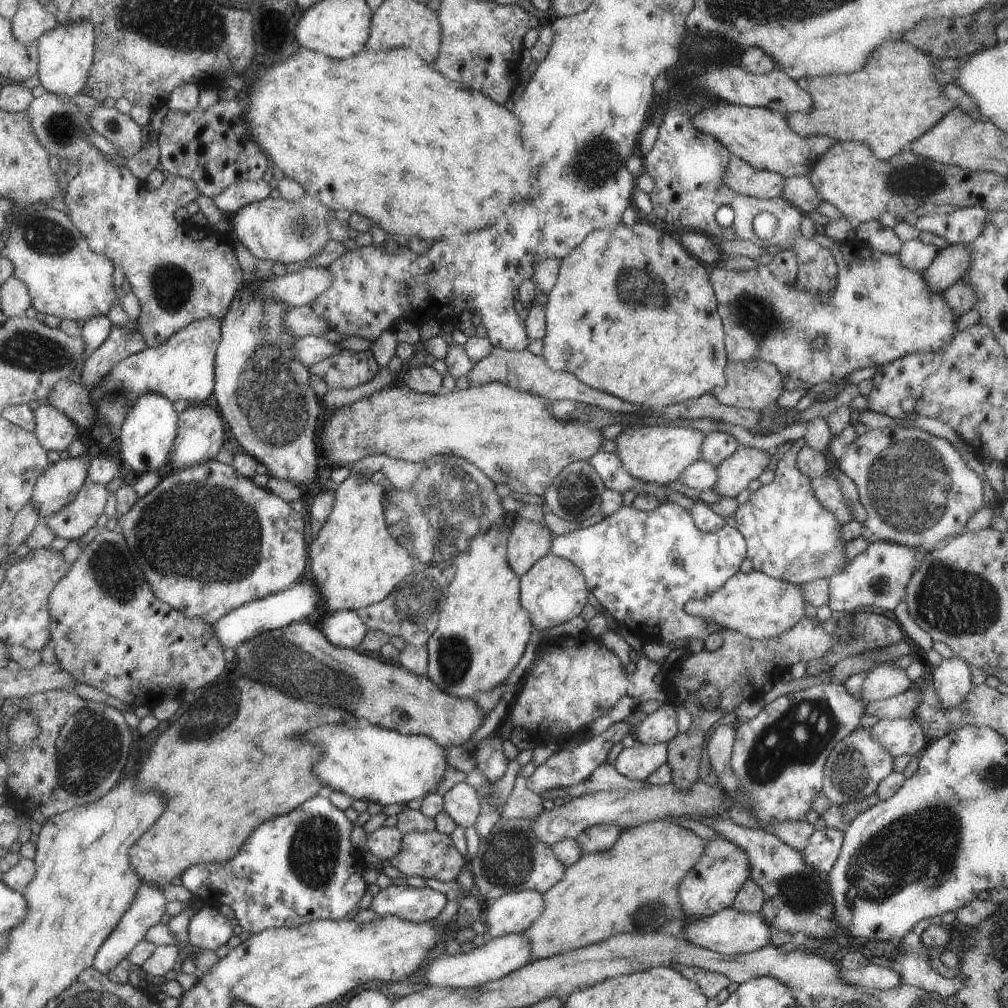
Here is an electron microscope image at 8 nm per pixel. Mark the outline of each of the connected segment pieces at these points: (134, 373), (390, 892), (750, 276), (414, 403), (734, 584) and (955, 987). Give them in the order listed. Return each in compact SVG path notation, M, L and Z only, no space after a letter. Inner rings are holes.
M205 317L191 321L183 329L173 333L167 341L154 347L145 347L138 353L133 353L125 360L122 360L115 368L103 379L103 382L94 389L91 389L94 405L97 407L100 419L105 419L111 423L114 428L121 428L124 421L125 411L133 401L143 393L157 393L169 399L169 402L175 400L185 400L188 404L198 404L203 402L211 390L213 390L213 356L216 356L216 348L220 342L219 322L213 317Z
M389 885L371 893L366 906L379 917L396 916L414 923L434 920L445 906L445 896L428 887Z
M816 234L813 241L819 245L831 242L830 252L838 258L836 285L823 298L797 286L797 260L791 249L777 252L767 265L746 271L713 267L709 278L712 289L716 290L716 306L725 329L729 362L768 362L780 371L784 390L807 391L820 382L837 383L858 368L887 365L909 353L940 351L951 342L953 333L957 332L954 323L957 316L943 294L928 287L923 271L909 270L897 255L874 251L856 239L840 243L825 234ZM817 337L824 338L824 345L815 351L812 342Z
M498 382L469 386L467 389L456 388L444 396L418 393L405 384L382 387L330 414L329 420L322 424L321 446L331 460L332 467L348 467L364 456L376 454L410 463L446 455L461 457L484 471L493 482L506 484L510 491L540 497L565 465L586 461L599 450L603 442L601 431L587 423L580 425L571 419L562 421L554 418L547 407L550 402L538 394L519 391Z
M759 571L737 573L725 581L715 592L702 599L689 599L684 611L693 617L701 617L721 630L737 631L750 639L766 639L790 629L804 616L806 602L799 585L780 581Z
M930 919L921 920L900 938L895 954L888 958L891 961L889 968L900 974L901 985L919 987L937 993L942 1000L946 1000L961 988L962 978L959 975L951 980L943 978L929 966L929 948L921 944L920 934L931 924Z

